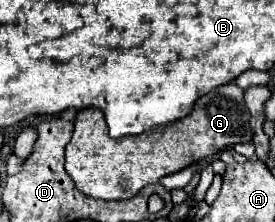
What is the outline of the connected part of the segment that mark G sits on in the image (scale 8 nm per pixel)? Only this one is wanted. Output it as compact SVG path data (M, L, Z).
M233 82L223 84L215 90L211 90L209 94L201 96L195 102L193 110L183 120L175 120L173 124L167 124L167 126L155 126L143 134L123 136L117 140L109 138L107 124L103 120L103 112L97 108L85 108L85 110L77 112L77 116L75 116L75 130L65 148L65 170L71 176L71 180L75 182L77 190L83 192L85 196L103 198L103 200L127 200L127 198L135 196L143 186L157 184L159 178L173 174L191 162L209 158L209 156L221 152L223 148L231 148L237 142L249 142L251 136L253 136L253 132L249 128L249 110L243 106L243 90Z

